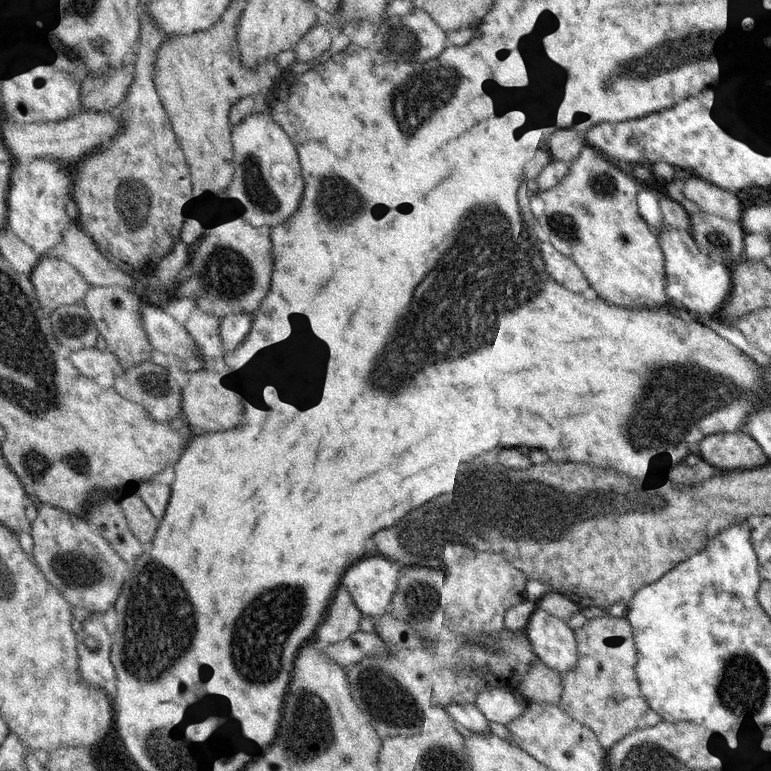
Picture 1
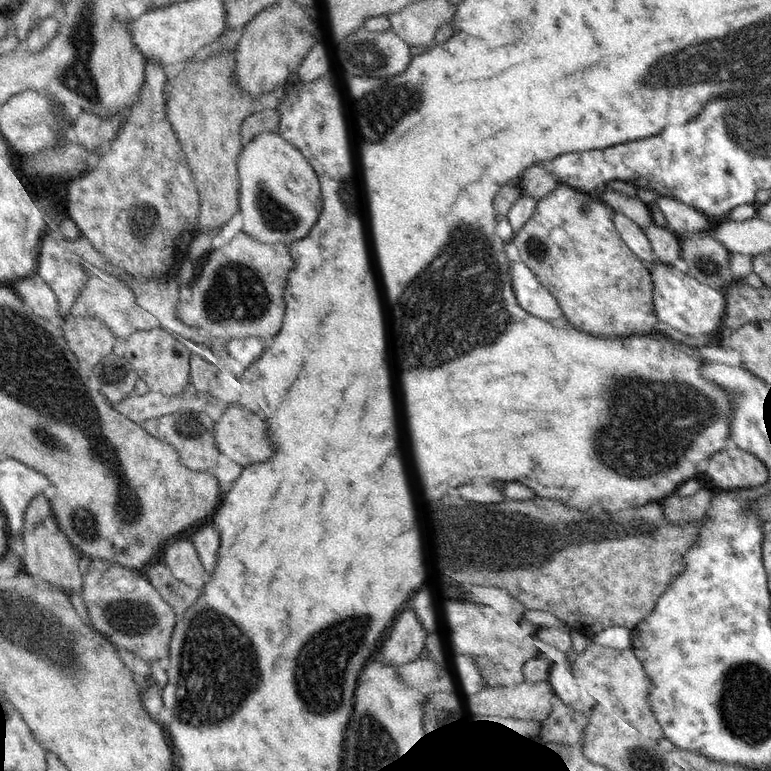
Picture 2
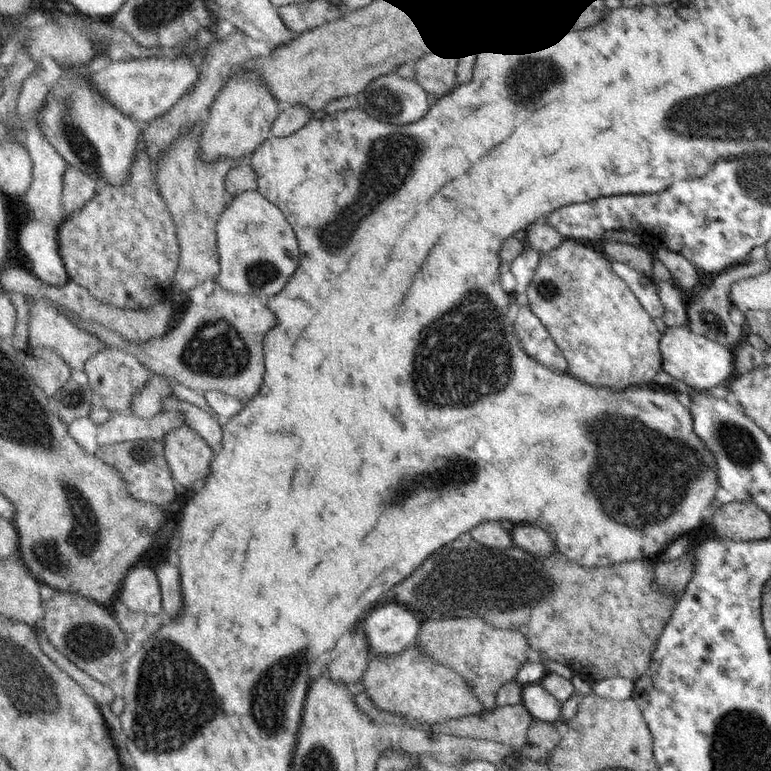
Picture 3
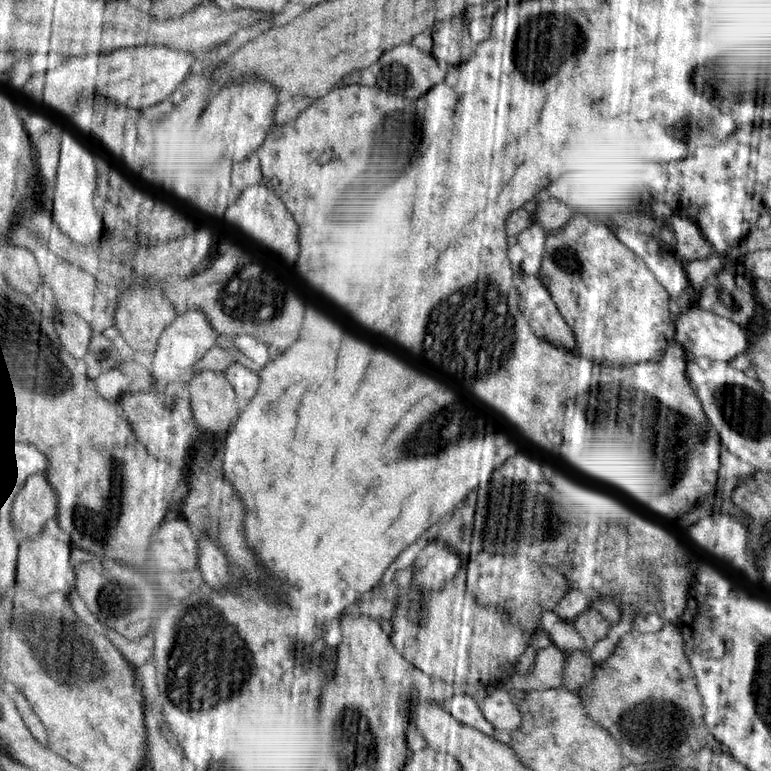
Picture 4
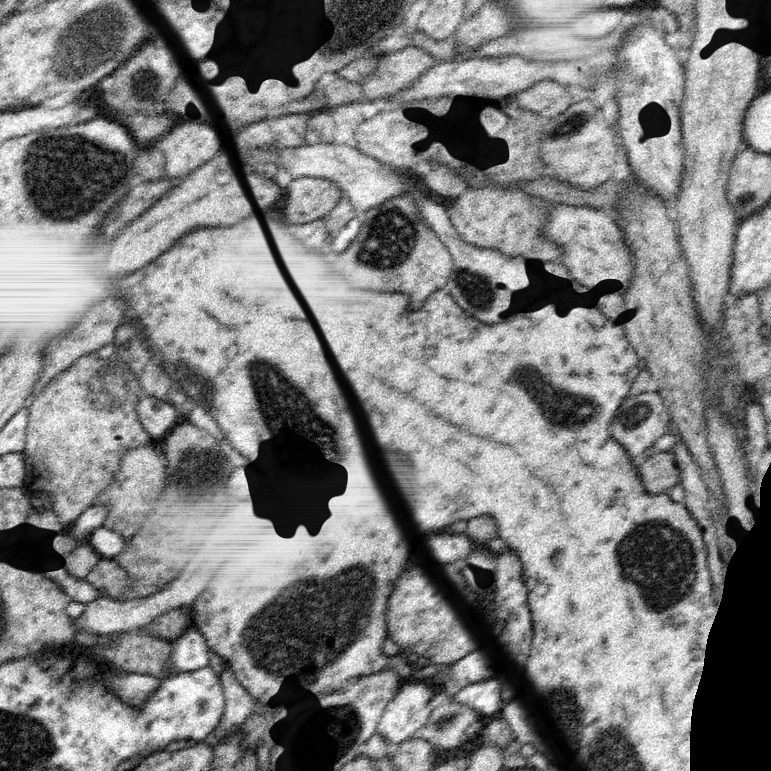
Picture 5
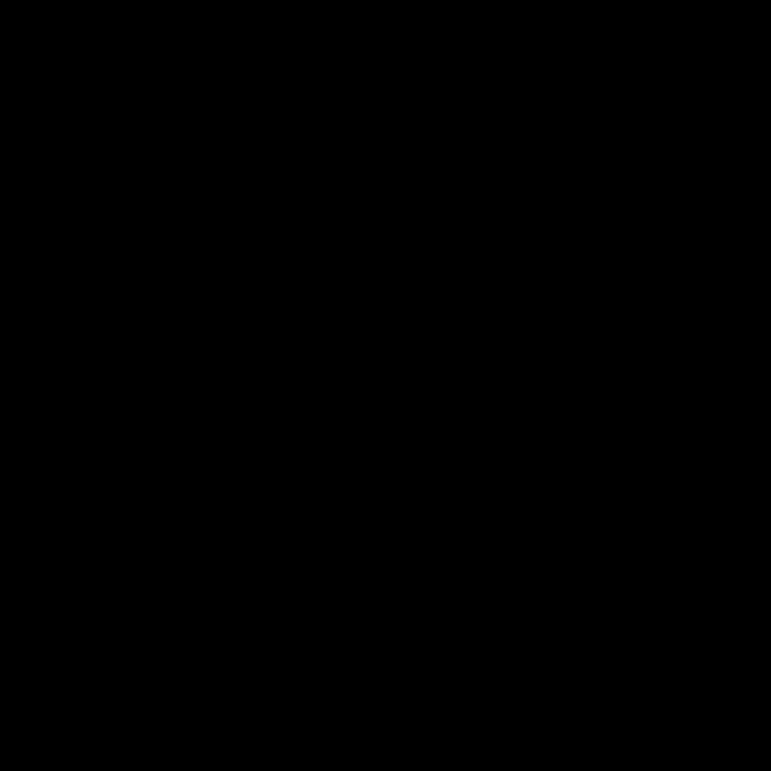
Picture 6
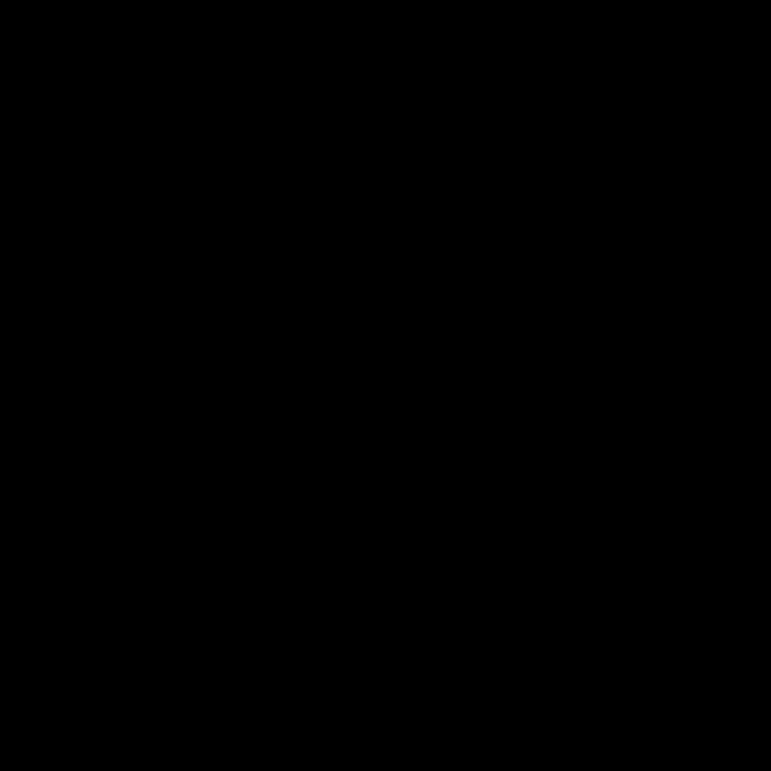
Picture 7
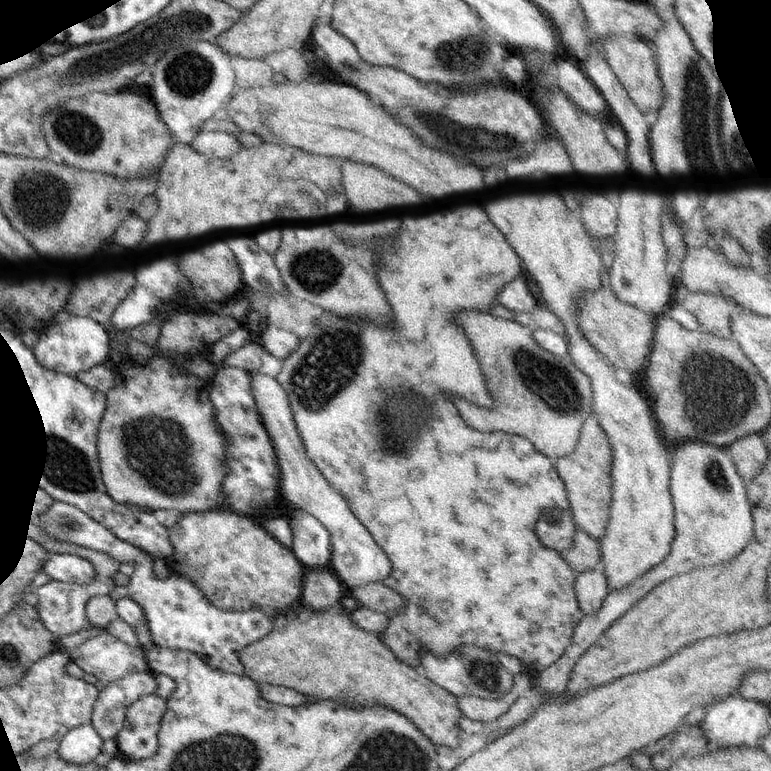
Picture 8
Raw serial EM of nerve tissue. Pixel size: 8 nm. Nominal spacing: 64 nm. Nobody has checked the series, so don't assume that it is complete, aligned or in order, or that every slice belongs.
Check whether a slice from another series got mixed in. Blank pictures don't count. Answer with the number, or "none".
none

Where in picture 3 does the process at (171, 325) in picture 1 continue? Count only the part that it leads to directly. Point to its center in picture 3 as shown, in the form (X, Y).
(198, 419)

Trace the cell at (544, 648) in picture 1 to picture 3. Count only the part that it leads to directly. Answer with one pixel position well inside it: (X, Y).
(544, 708)

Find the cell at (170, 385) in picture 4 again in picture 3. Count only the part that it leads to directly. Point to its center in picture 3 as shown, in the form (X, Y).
(150, 404)

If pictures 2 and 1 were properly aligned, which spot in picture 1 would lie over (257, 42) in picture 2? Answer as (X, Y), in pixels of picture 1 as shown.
(253, 29)

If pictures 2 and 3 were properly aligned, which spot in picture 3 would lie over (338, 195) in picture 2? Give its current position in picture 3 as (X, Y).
(311, 248)

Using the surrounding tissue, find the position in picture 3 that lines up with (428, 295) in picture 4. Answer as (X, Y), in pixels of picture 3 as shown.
(421, 316)

